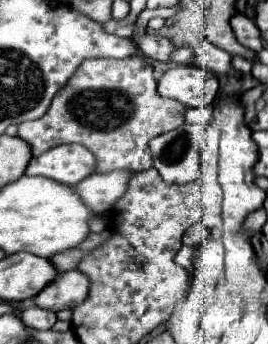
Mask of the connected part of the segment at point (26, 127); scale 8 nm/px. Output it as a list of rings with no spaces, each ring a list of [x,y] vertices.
[[[141,55],[127,59],[87,59],[69,79],[69,83],[53,97],[49,111],[35,121],[19,125],[19,137],[33,147],[33,155],[41,155],[63,143],[79,143],[97,157],[97,173],[129,169],[133,173],[151,167],[151,151],[147,143],[183,125],[185,105],[163,99],[157,93],[151,65]]]

